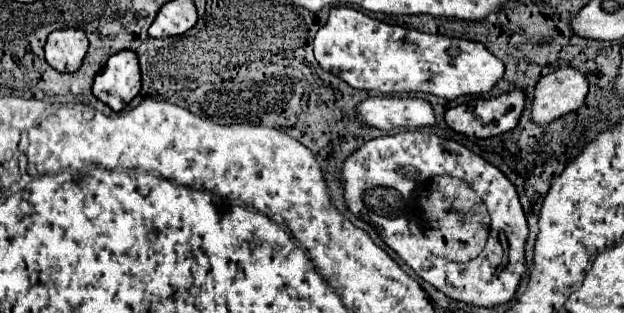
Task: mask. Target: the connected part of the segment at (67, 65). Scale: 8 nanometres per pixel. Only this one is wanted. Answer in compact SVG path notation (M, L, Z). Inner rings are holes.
M60 29L48 35L44 51L50 67L60 73L74 73L88 51L88 37L80 29Z

